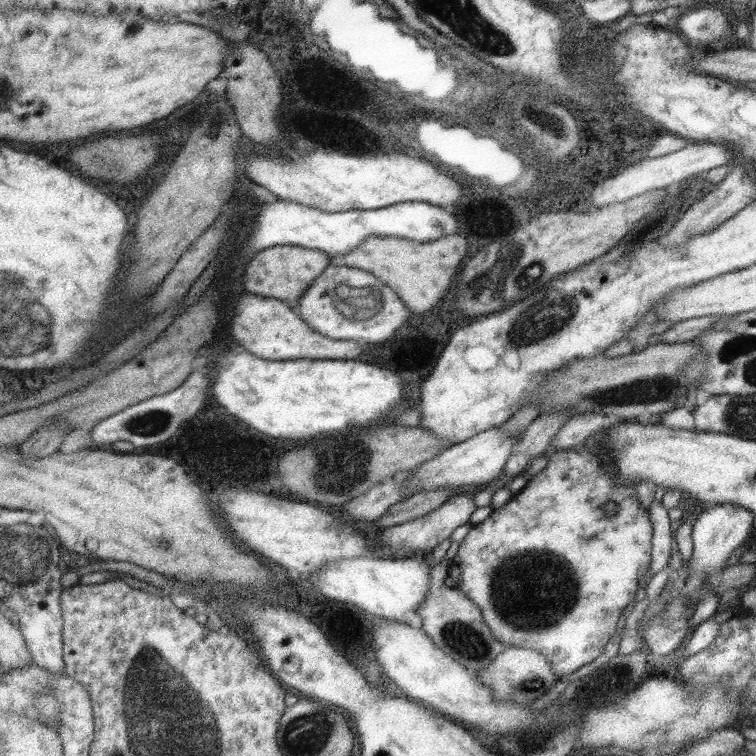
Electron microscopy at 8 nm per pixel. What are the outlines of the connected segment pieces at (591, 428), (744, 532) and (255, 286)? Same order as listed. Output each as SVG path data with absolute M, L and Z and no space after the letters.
M589 412L570 417L555 436L549 440L544 453L572 449L577 444L583 444L588 436L599 434L605 426L610 426L609 416L605 413Z
M717 504L706 506L693 524L691 543L692 556L688 561L688 576L691 574L711 574L723 565L723 562L735 552L736 548L748 537L754 514L739 506Z
M283 245L271 246L255 253L245 265L241 282L245 291L265 298L282 300L290 305L305 292L311 280L329 266L327 255L315 248L301 248L299 246Z

